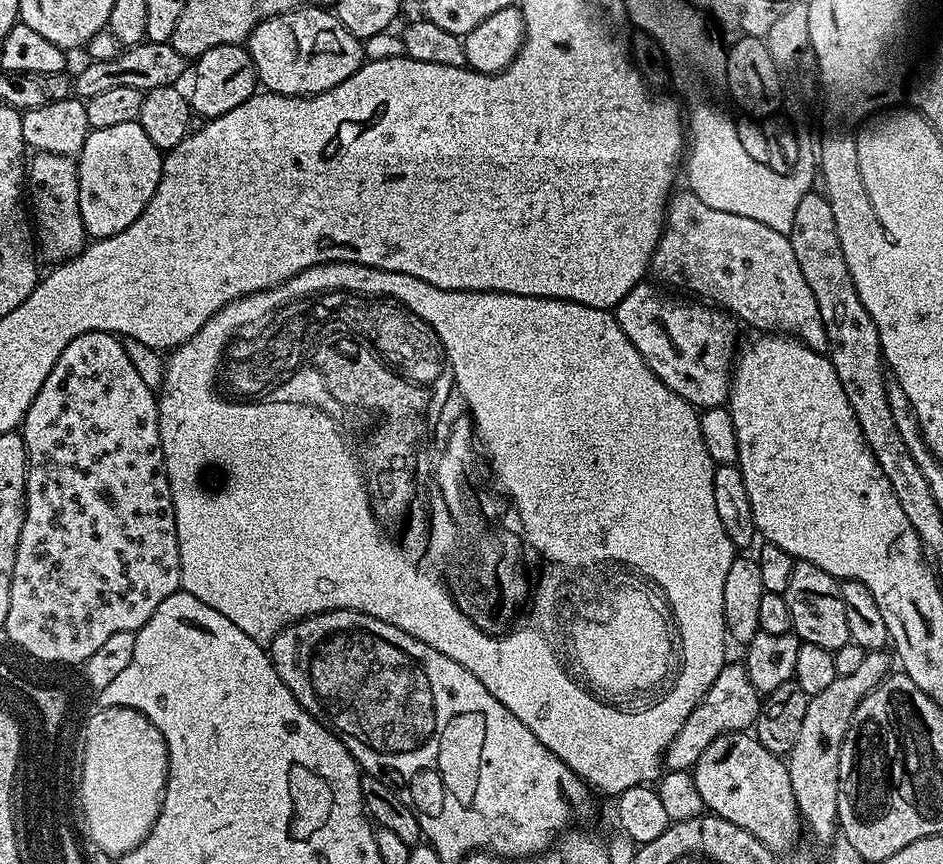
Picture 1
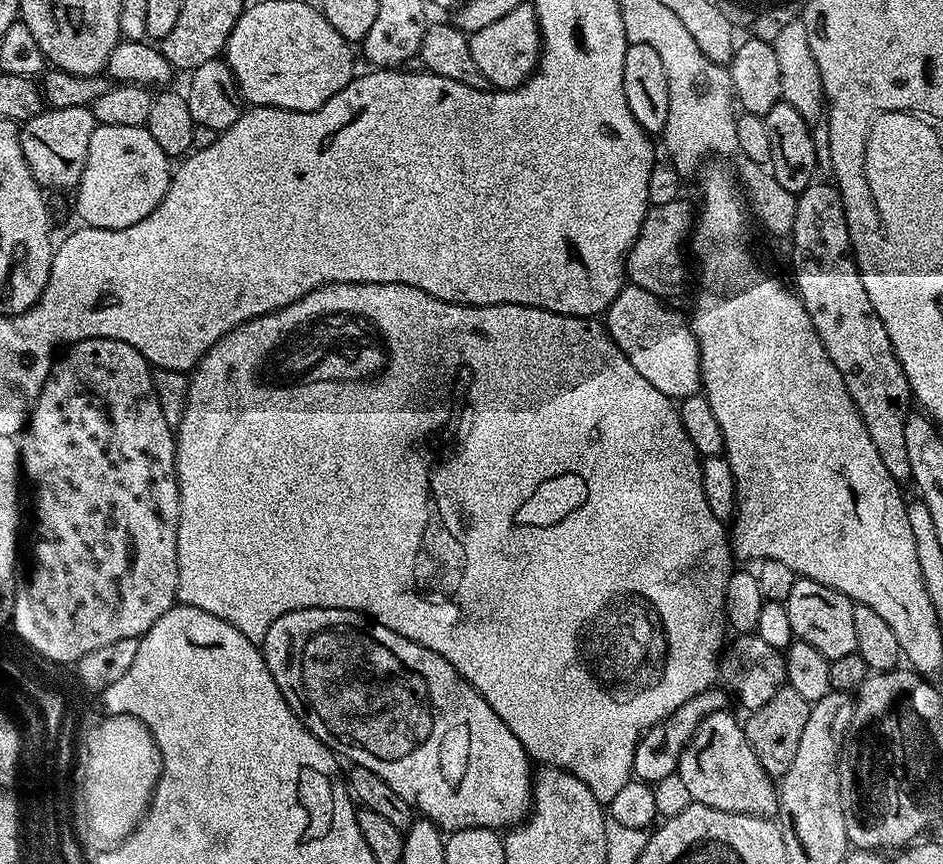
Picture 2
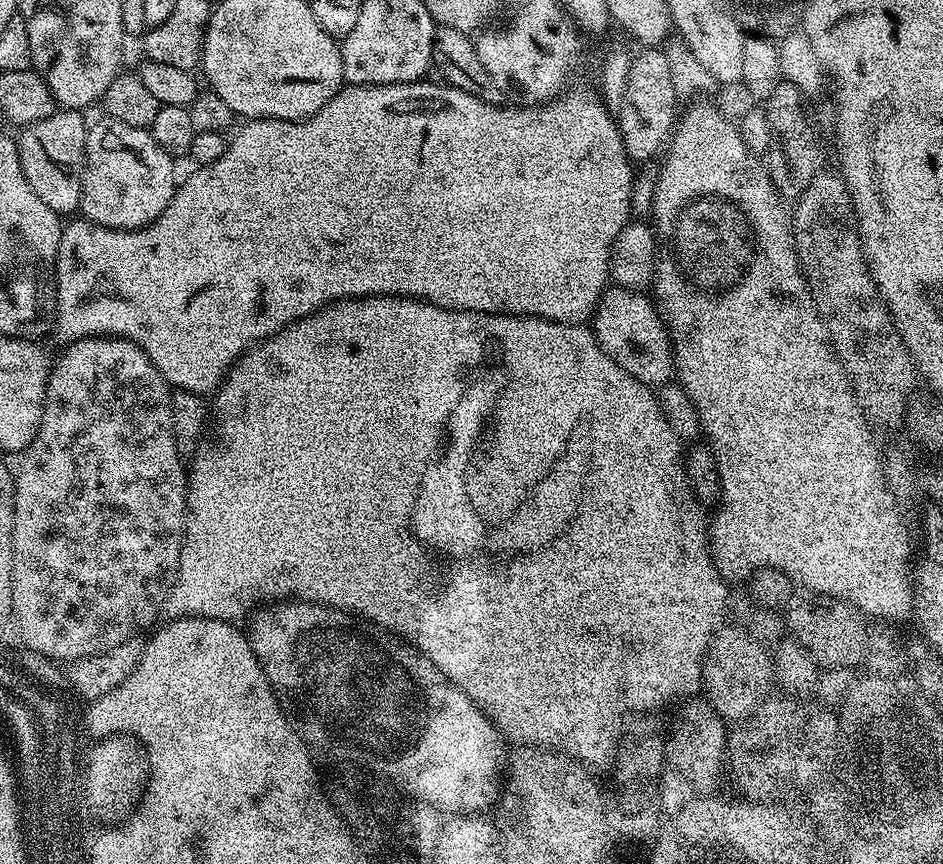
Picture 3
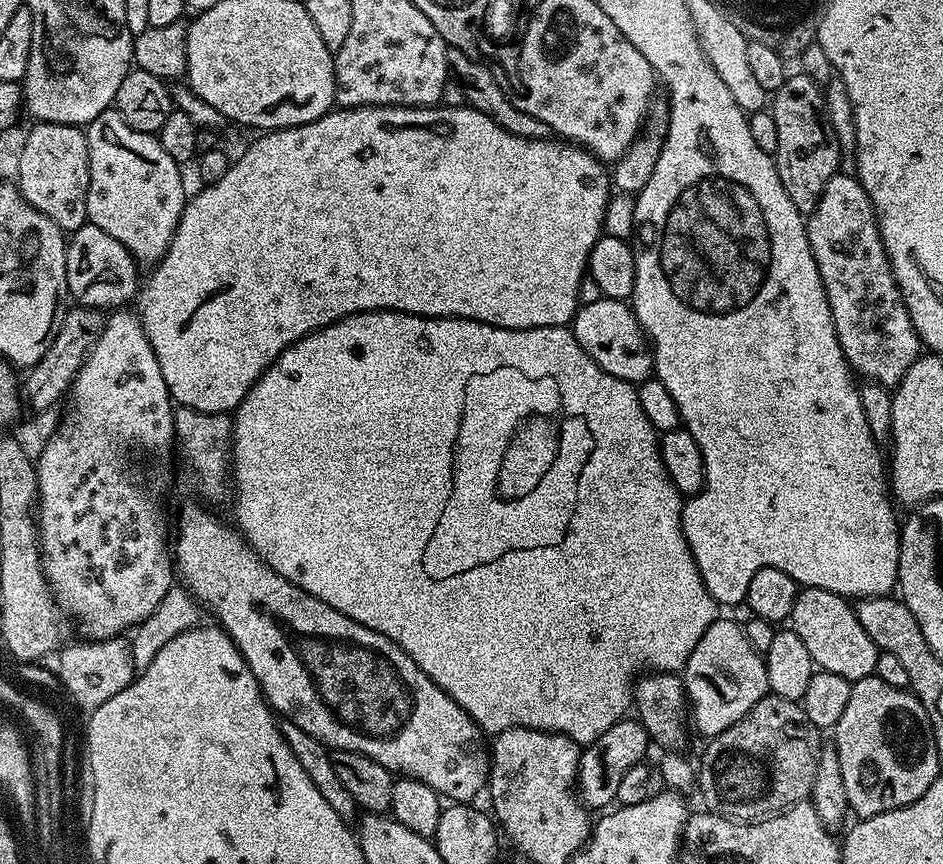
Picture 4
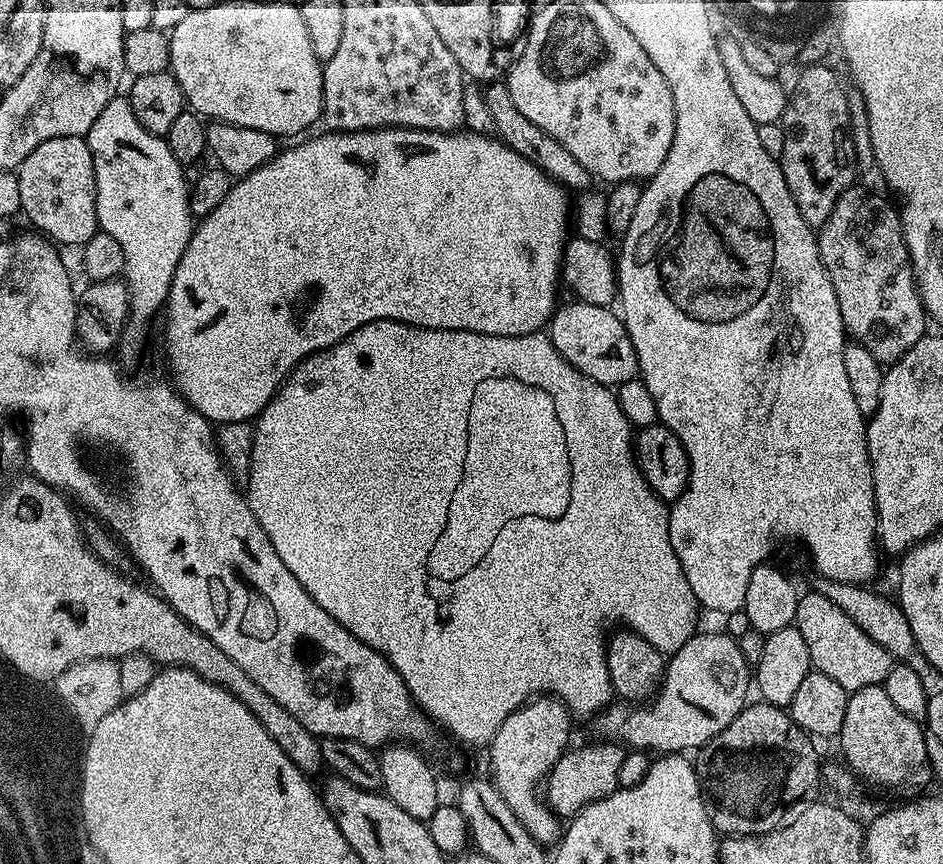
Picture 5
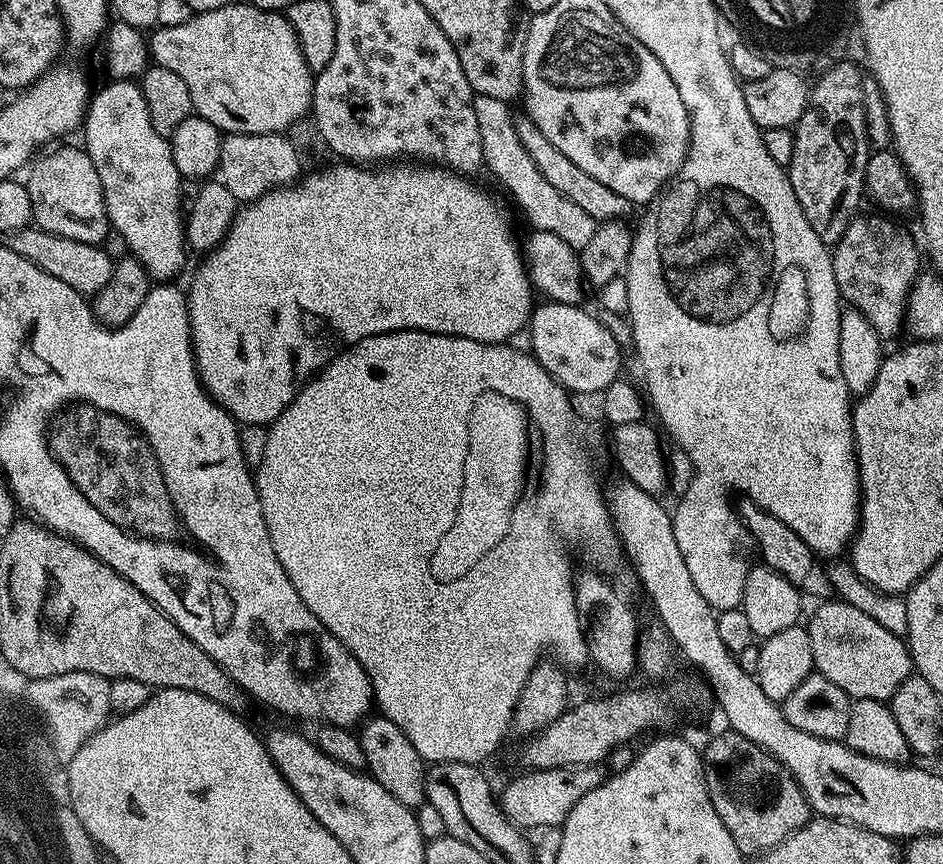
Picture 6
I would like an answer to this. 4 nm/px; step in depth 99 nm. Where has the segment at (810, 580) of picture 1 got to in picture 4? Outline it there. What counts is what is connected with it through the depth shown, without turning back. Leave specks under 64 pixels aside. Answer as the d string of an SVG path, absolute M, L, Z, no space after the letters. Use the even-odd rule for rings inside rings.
M801 587L792 607L790 630L802 638L813 665L821 672L838 674L855 682L876 671L876 644L868 637L866 630L862 630L855 607L845 597L830 590Z

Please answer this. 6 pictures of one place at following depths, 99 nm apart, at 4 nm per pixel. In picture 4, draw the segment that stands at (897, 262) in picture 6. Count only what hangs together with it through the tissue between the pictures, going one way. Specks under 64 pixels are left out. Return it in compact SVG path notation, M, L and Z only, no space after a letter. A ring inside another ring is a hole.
M838 174L826 182L818 206L807 217L808 241L818 262L818 274L830 302L830 314L834 318L834 330L844 351L844 357L857 377L867 378L873 384L892 390L902 382L906 370L922 354L920 335L910 322L906 302L892 273L884 243L880 237L880 227L876 225L876 208L870 202L866 190L855 175Z

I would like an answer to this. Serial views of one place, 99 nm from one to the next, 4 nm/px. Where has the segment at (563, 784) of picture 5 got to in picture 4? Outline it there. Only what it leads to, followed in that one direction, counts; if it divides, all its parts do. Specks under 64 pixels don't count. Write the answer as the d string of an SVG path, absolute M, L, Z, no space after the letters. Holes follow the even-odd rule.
M625 718L614 722L610 730L606 730L591 746L581 751L580 765L576 775L580 803L589 810L607 809L616 800L623 775L634 765L645 763L644 755L647 754L648 748L650 749L650 737L639 719Z

